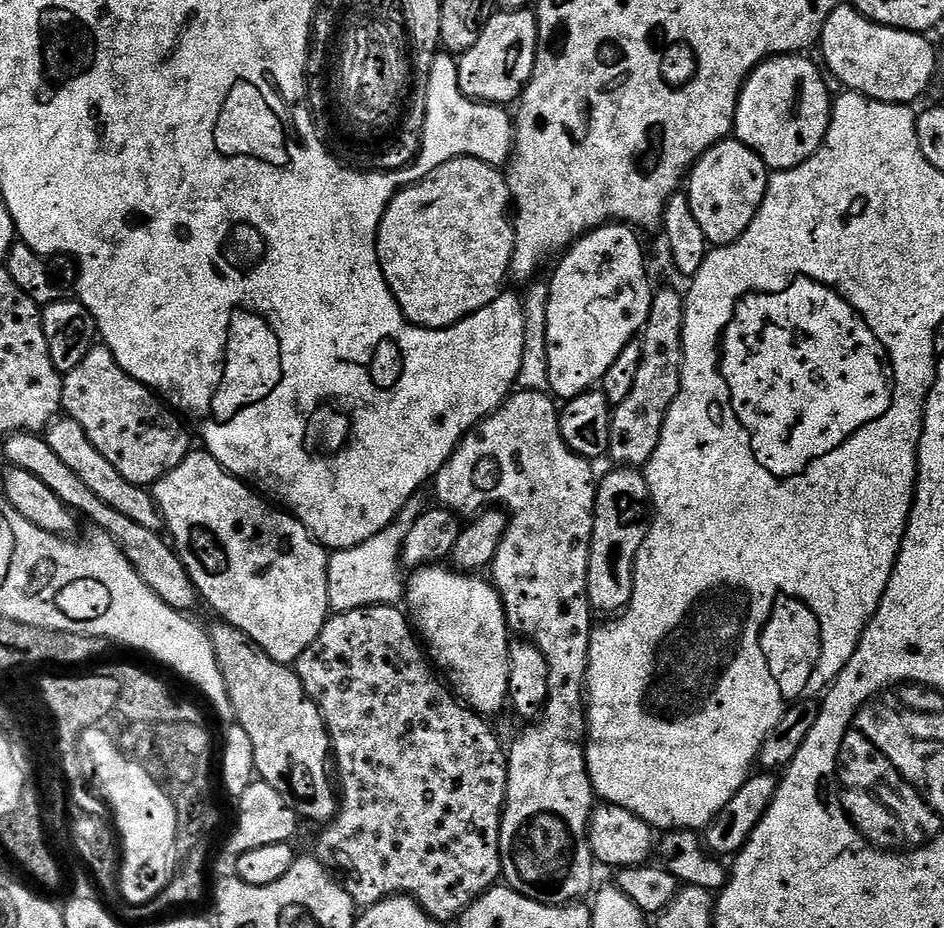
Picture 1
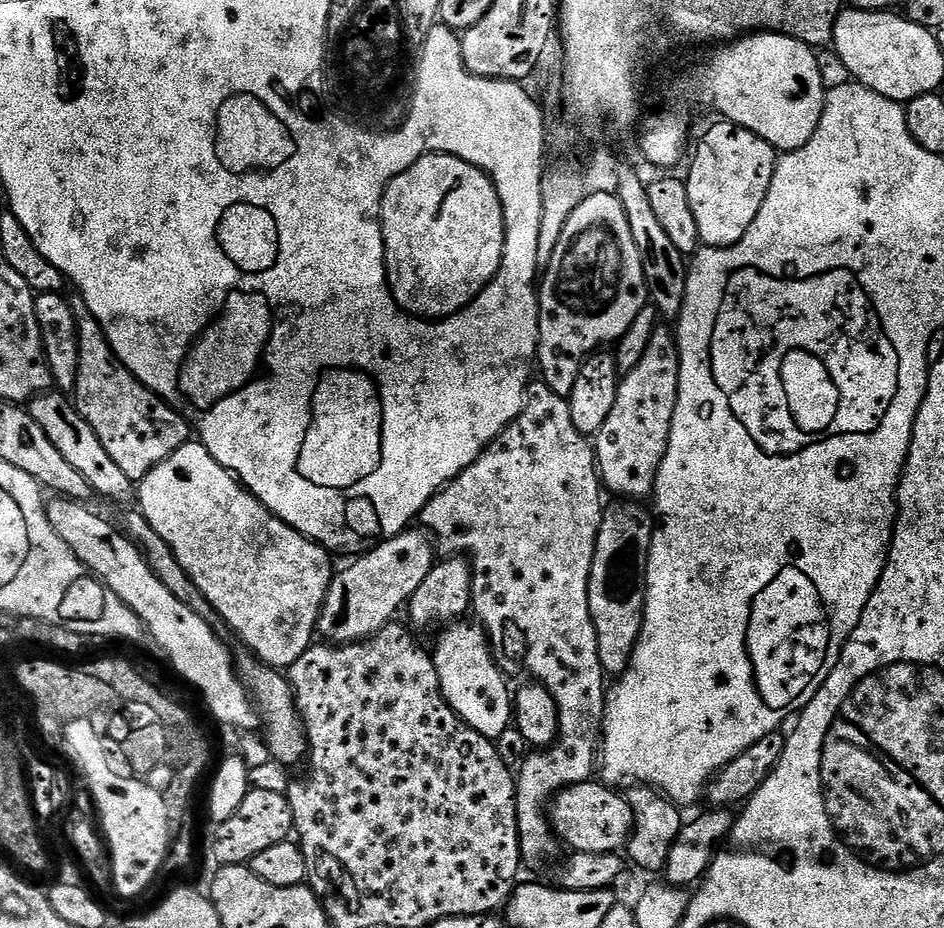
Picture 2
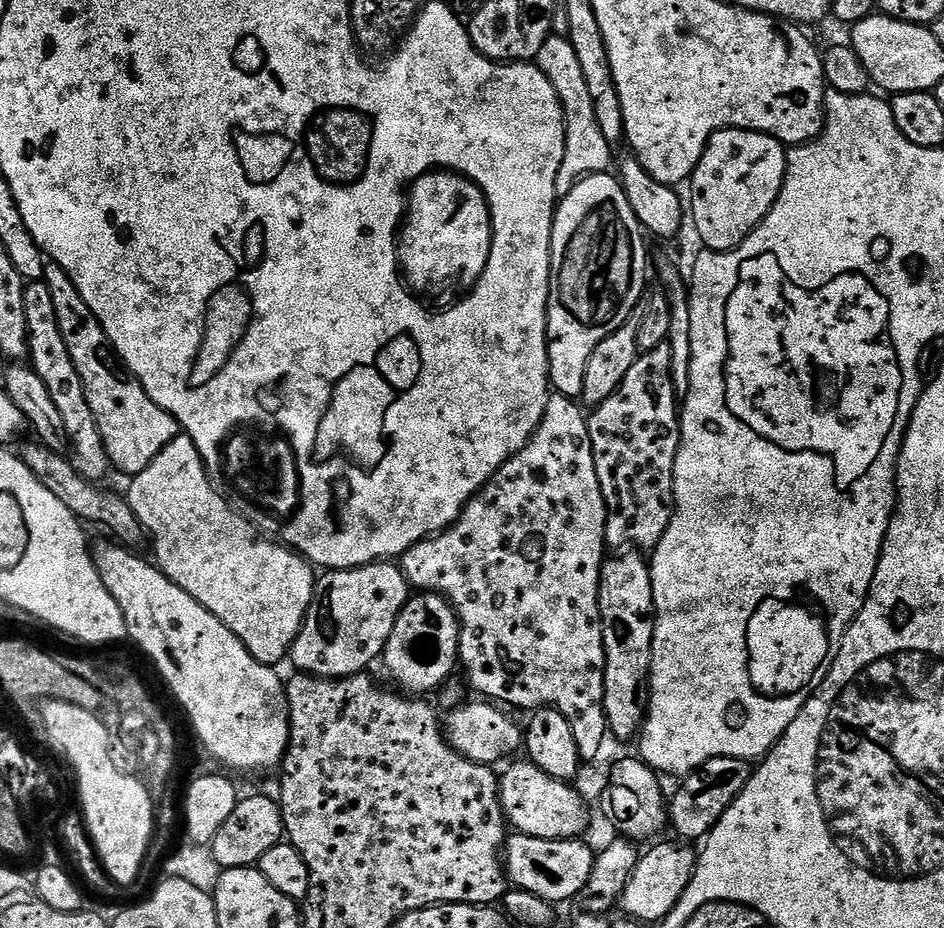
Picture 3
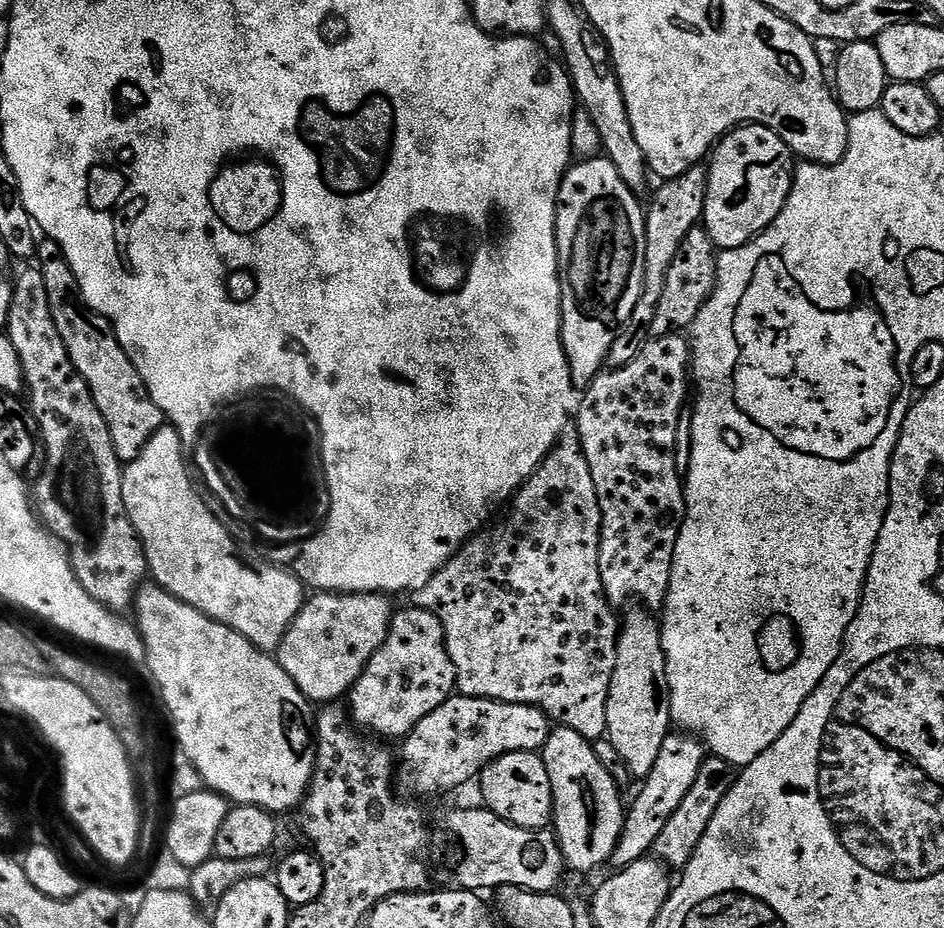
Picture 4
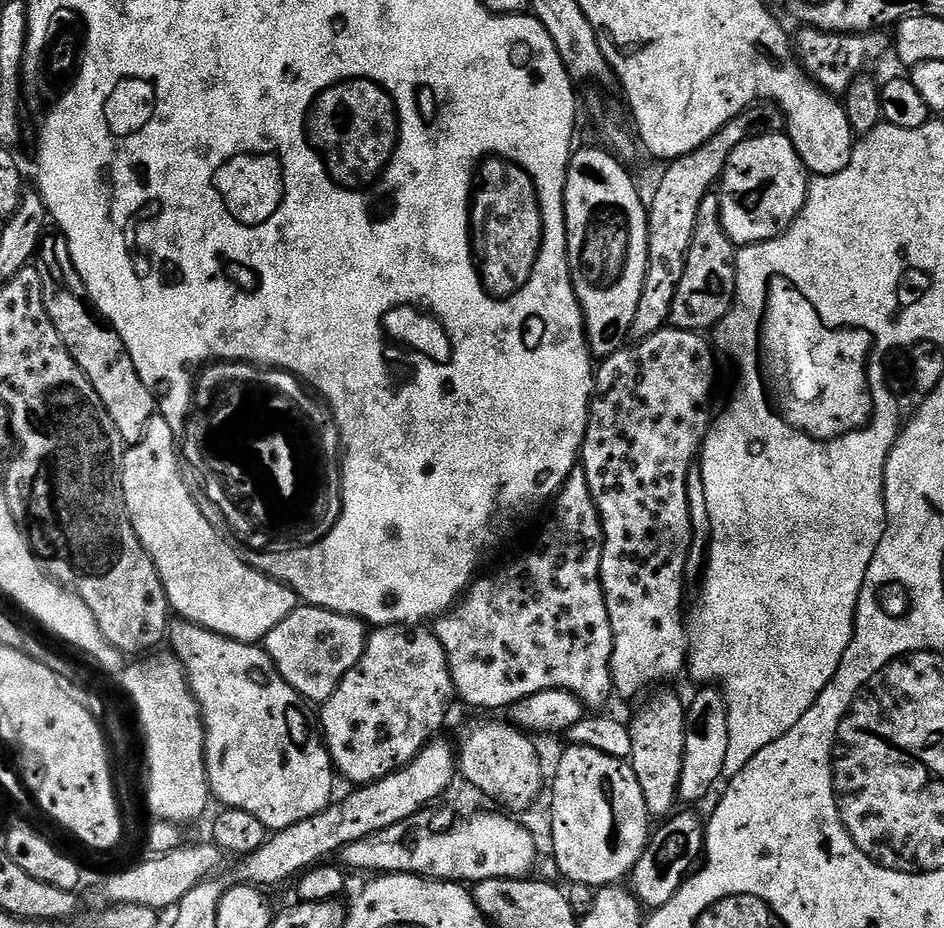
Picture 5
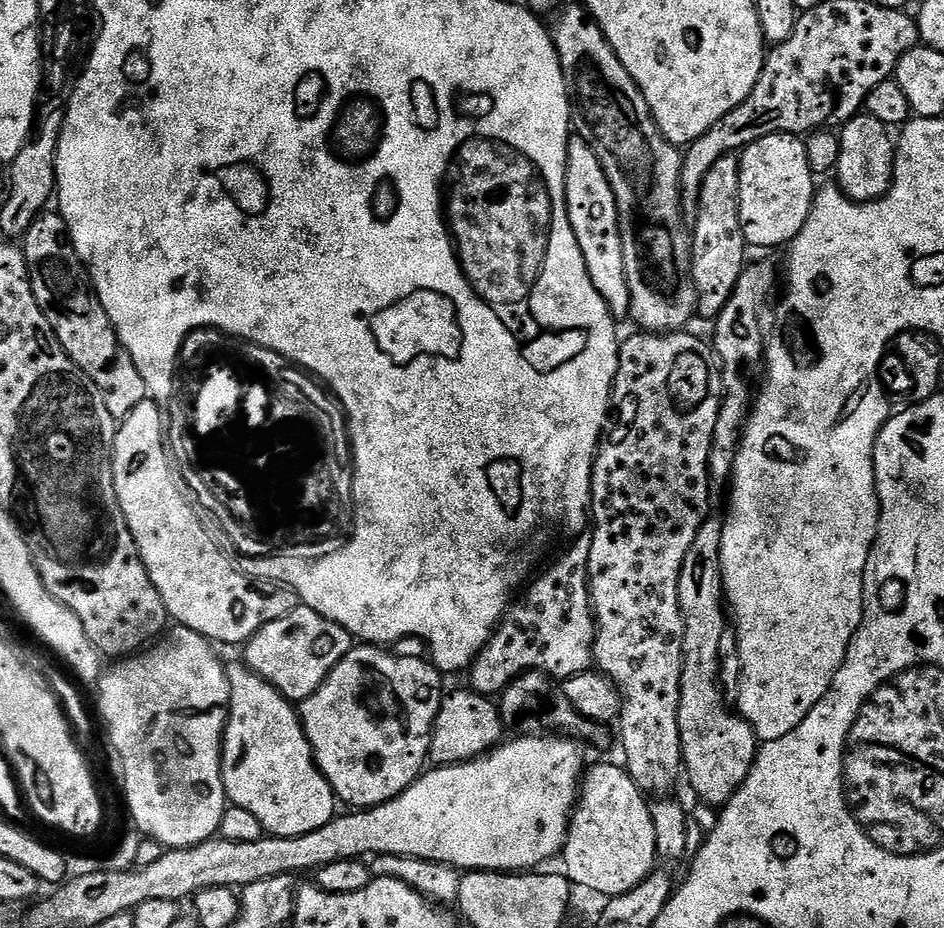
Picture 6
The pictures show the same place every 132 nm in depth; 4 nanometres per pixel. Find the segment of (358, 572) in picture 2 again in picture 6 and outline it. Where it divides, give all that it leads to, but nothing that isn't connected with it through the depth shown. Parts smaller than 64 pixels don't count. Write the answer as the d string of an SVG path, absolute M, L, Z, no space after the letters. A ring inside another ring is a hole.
M301 606L286 614L286 618L262 625L247 641L242 660L253 672L274 685L286 699L299 702L310 698L310 694L322 686L328 672L342 662L353 646L354 637L345 628Z

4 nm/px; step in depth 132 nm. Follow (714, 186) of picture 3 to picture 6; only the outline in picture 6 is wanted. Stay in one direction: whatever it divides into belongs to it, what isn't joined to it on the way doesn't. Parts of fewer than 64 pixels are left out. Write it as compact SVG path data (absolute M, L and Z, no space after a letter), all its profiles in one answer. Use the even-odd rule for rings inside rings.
M770 134L755 140L739 153L740 161L740 225L745 245L756 248L780 248L792 243L802 230L816 198L818 184L815 184L812 164L808 161L807 143L796 134Z

